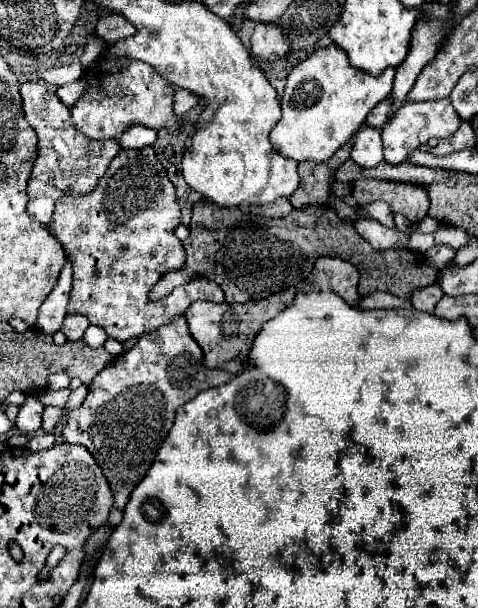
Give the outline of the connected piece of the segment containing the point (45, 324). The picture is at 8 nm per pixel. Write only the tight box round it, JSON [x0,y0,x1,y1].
[37,259,71,335]

